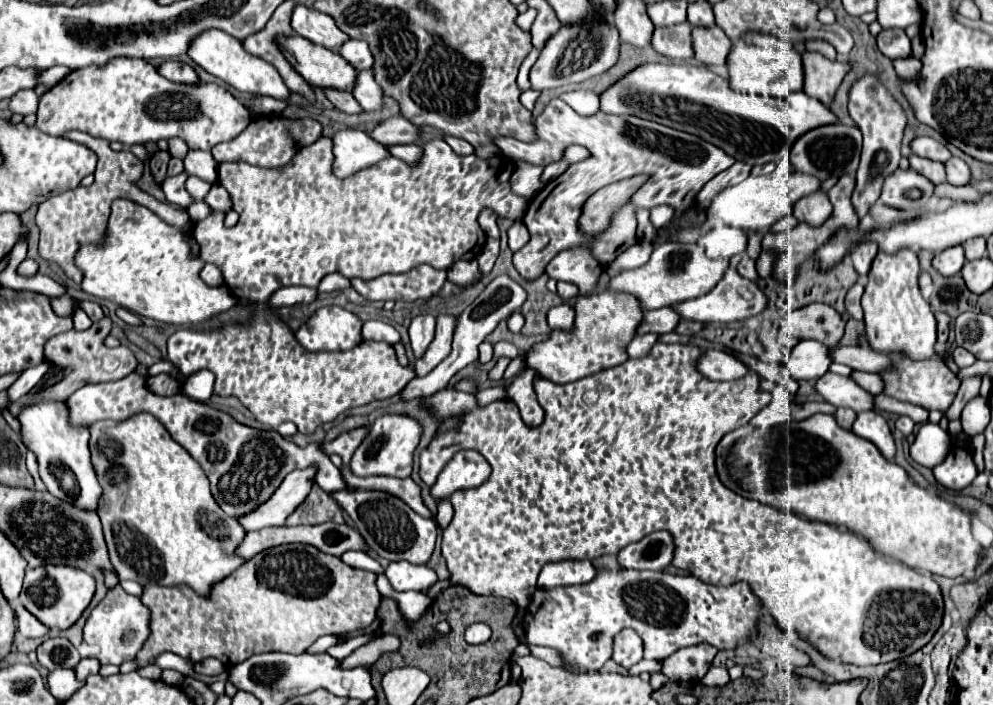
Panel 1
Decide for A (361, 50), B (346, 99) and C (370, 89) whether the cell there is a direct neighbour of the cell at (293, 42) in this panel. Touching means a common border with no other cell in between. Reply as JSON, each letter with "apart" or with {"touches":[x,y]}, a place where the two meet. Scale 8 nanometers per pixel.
{"A":{"touches":[345,59]},"B":{"touches":[337,88]},"C":{"touches":[354,80]}}

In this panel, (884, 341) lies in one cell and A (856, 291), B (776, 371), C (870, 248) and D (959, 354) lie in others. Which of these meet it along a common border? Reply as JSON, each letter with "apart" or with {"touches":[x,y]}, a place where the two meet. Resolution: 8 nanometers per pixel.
{"A":{"touches":[861,302]},"B":"apart","C":{"touches":[870,265]},"D":"apart"}

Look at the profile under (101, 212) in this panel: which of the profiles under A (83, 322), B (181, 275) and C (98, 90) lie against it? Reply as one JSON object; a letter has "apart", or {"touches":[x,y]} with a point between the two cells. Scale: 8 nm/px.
{"A":"apart","B":{"touches":[106,227]},"C":{"touches":[87,133]}}

